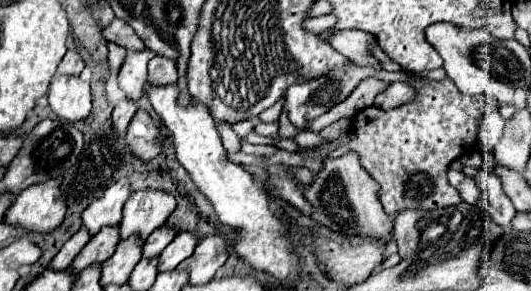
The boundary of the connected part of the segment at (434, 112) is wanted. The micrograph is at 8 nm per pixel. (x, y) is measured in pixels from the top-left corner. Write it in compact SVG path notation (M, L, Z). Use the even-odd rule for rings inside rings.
M448 78L416 88L418 96L410 104L388 112L370 106L356 114L352 142L336 150L336 156L346 150L360 154L362 166L382 186L380 200L390 216L408 208L438 210L460 204L458 190L448 182L448 166L478 144L480 98L462 94Z

